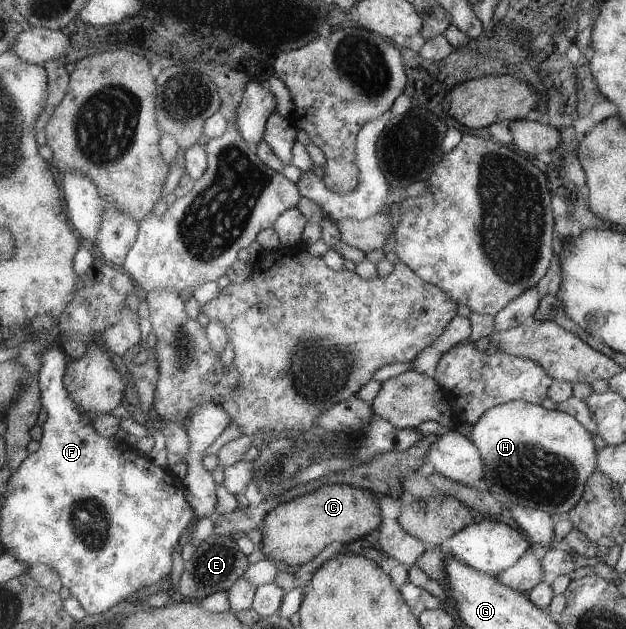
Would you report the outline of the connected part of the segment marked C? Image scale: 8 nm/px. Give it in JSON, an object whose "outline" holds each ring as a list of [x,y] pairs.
{"outline":[[[332,484],[321,486],[311,493],[279,504],[263,519],[265,529],[260,549],[266,559],[271,560],[279,570],[283,570],[285,567],[293,570],[299,565],[313,561],[325,549],[325,546],[336,548],[343,543],[349,544],[357,540],[367,543],[367,535],[378,530],[383,521],[381,520],[381,509],[377,503],[380,497],[381,495],[367,490],[344,486],[343,484]]]}

